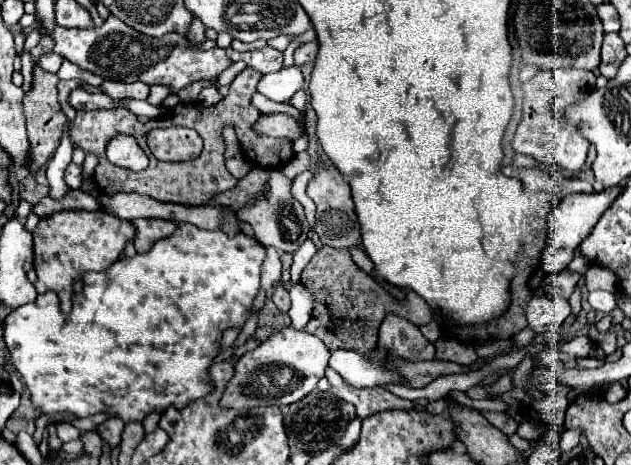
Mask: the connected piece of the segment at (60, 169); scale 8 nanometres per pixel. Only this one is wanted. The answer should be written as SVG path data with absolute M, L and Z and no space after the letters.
M66 129L63 131L60 144L46 169L46 177L50 183L50 197L62 199L70 189L64 185L64 172L66 167L72 162L73 147Z

